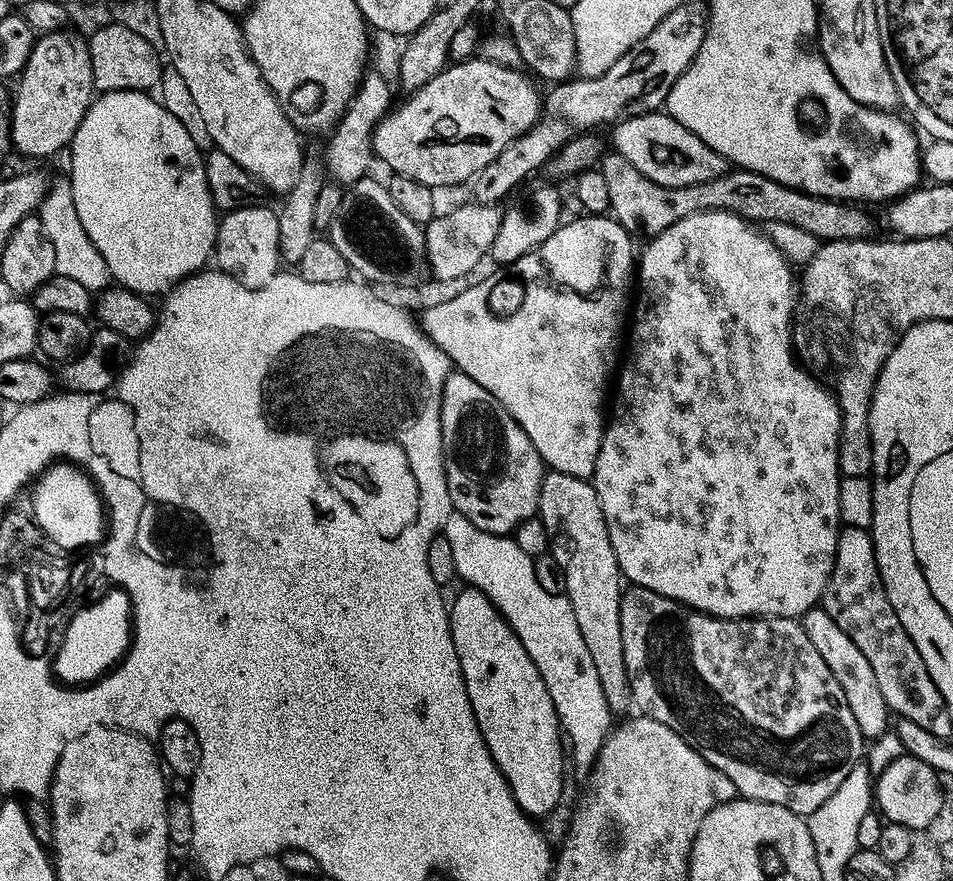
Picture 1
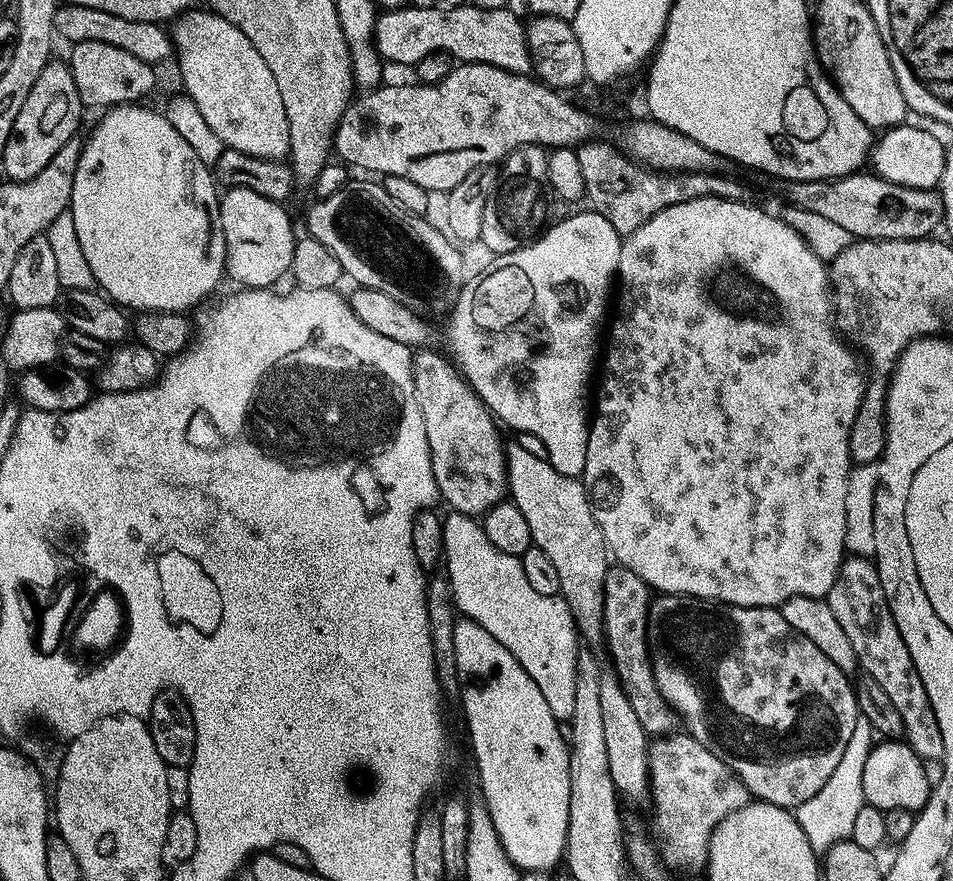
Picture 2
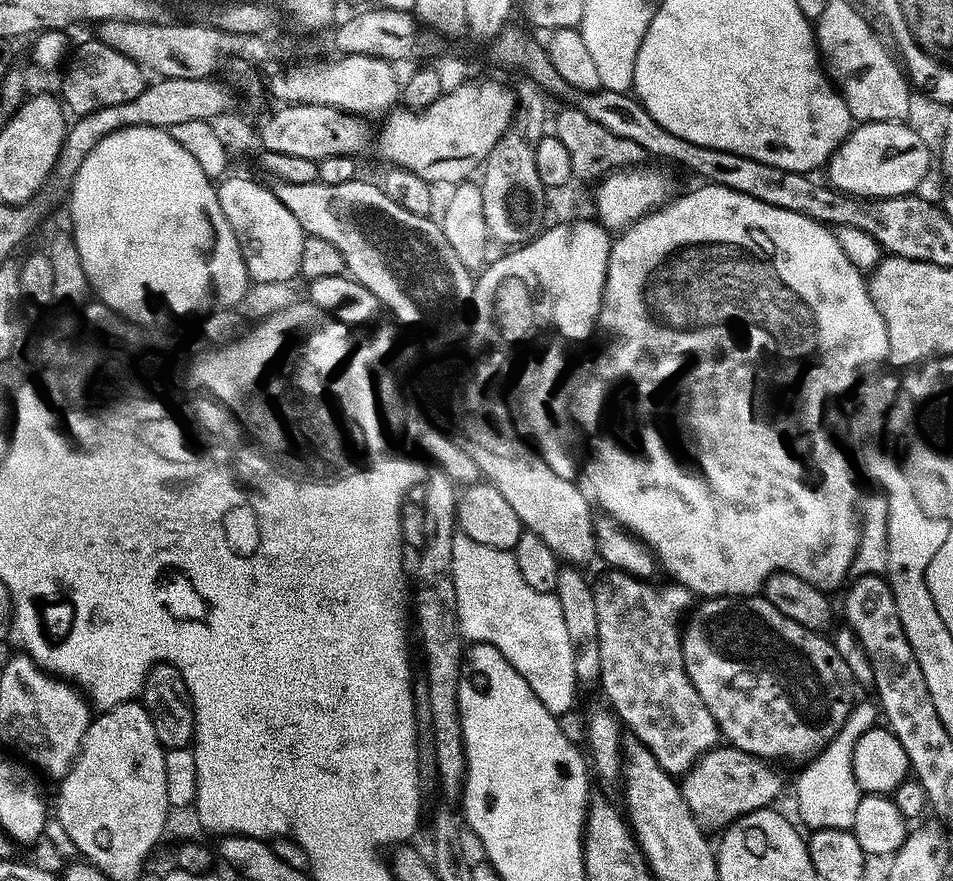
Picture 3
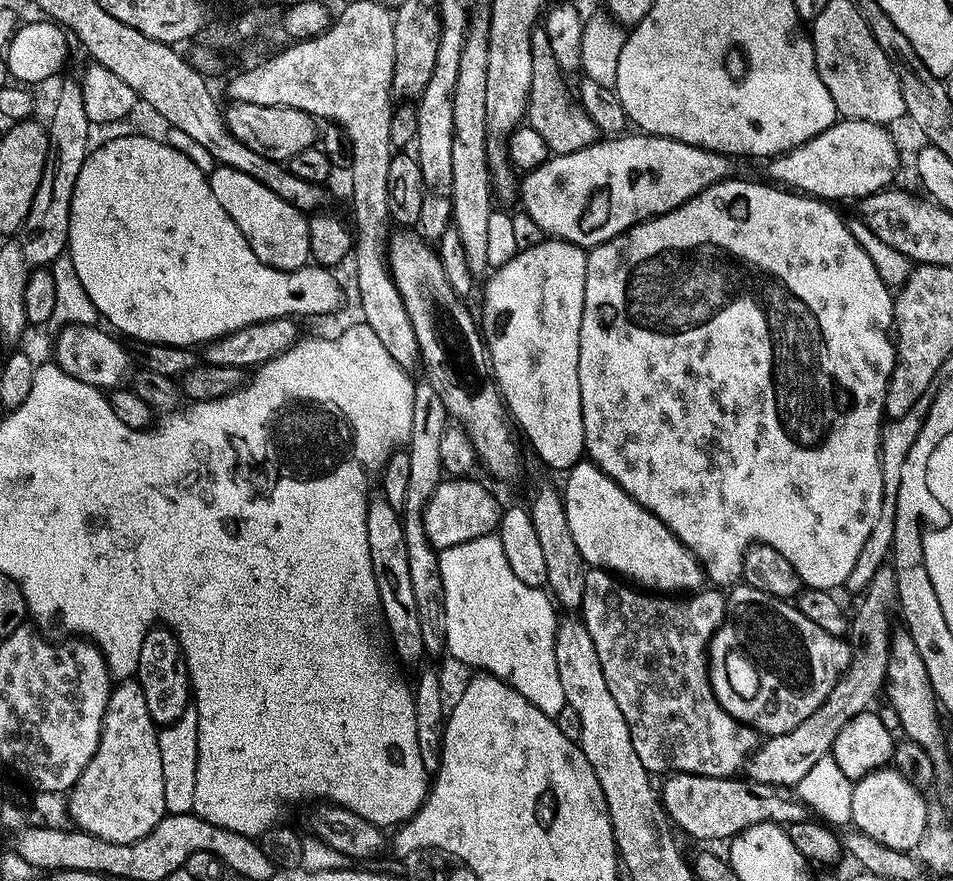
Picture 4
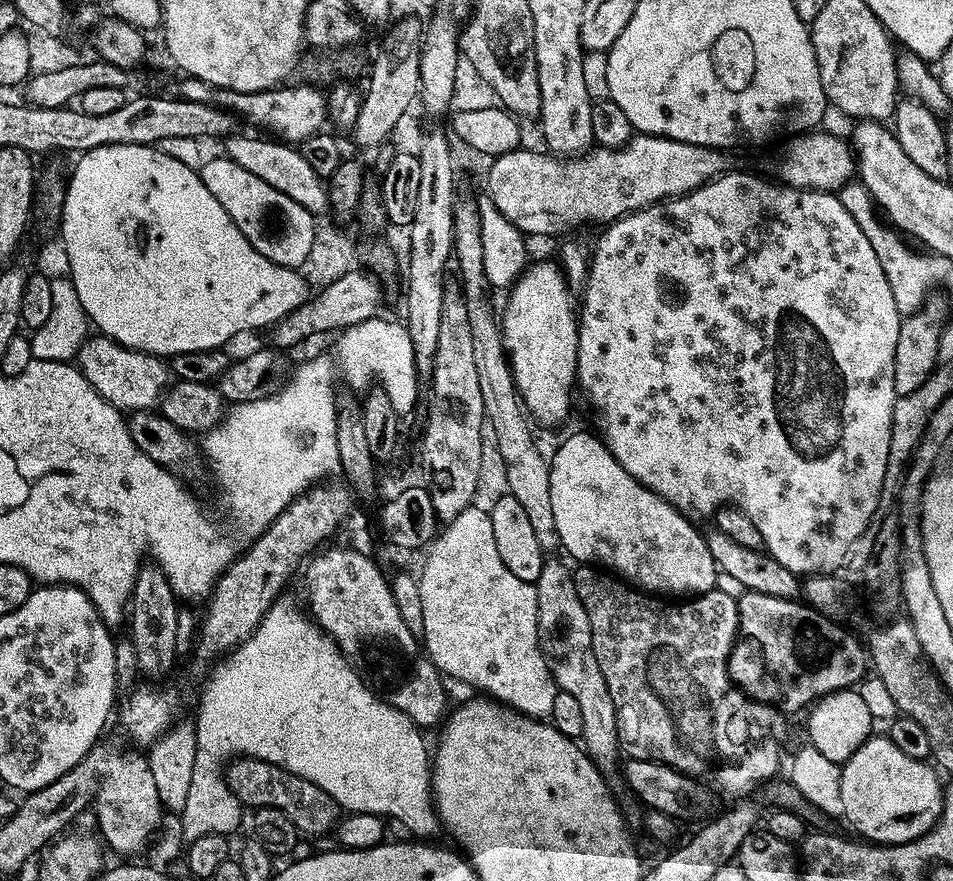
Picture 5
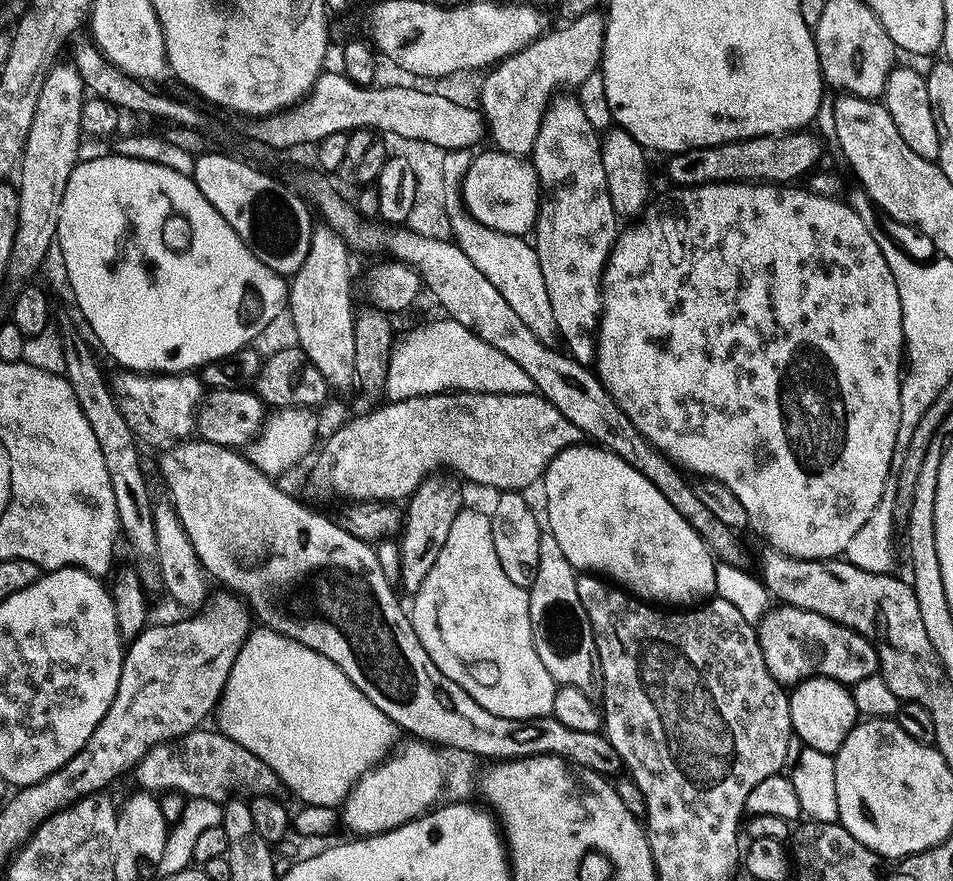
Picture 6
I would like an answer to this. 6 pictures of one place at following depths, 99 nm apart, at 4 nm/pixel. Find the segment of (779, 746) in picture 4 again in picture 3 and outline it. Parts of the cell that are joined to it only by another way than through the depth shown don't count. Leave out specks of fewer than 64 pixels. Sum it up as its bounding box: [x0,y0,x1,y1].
[680,746,782,830]

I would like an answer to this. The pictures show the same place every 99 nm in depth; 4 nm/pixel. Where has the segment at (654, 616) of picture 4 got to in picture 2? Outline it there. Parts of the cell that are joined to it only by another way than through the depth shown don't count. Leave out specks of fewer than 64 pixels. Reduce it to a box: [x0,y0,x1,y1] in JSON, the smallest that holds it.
[604,566,678,738]

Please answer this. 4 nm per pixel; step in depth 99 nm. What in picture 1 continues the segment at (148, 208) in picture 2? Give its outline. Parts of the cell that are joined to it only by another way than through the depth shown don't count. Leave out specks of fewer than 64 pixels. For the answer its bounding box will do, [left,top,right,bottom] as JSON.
[70,89,218,298]

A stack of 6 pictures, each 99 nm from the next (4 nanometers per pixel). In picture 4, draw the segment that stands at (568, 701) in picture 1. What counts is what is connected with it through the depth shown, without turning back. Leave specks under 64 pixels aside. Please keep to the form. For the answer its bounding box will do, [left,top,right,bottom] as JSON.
[439,534,565,717]

